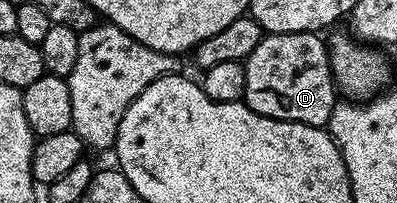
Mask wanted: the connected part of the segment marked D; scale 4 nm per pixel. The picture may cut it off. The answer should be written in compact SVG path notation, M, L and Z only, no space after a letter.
M315 31L262 34L259 45L255 45L249 58L244 60L247 85L243 101L246 105L263 117L324 128L331 117L333 106L339 102L339 91L329 64L329 48L326 40L321 38Z

